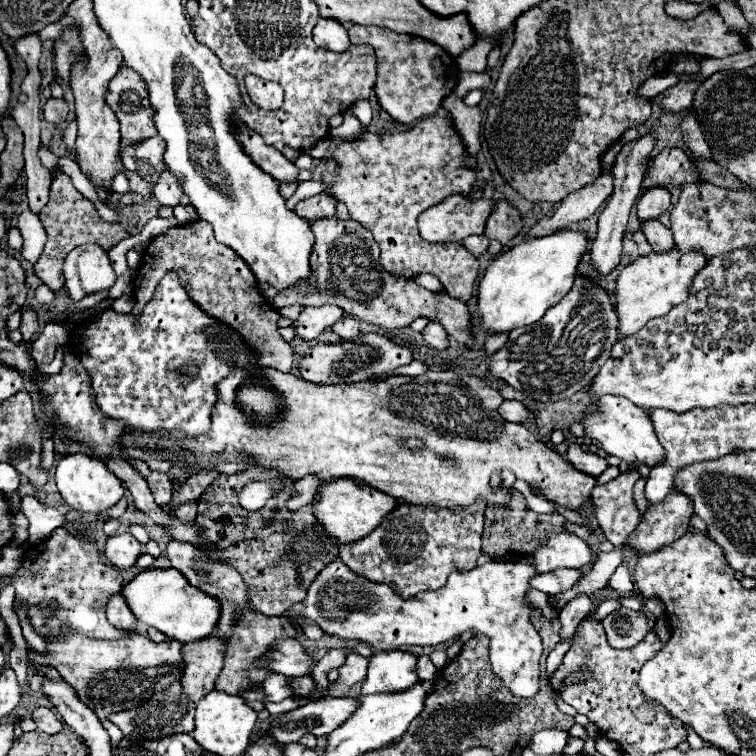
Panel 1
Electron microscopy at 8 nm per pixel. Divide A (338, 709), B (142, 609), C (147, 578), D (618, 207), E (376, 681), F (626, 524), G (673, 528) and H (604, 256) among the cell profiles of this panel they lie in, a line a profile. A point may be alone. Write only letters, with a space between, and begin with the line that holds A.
A
B C
D H
E
F
G

